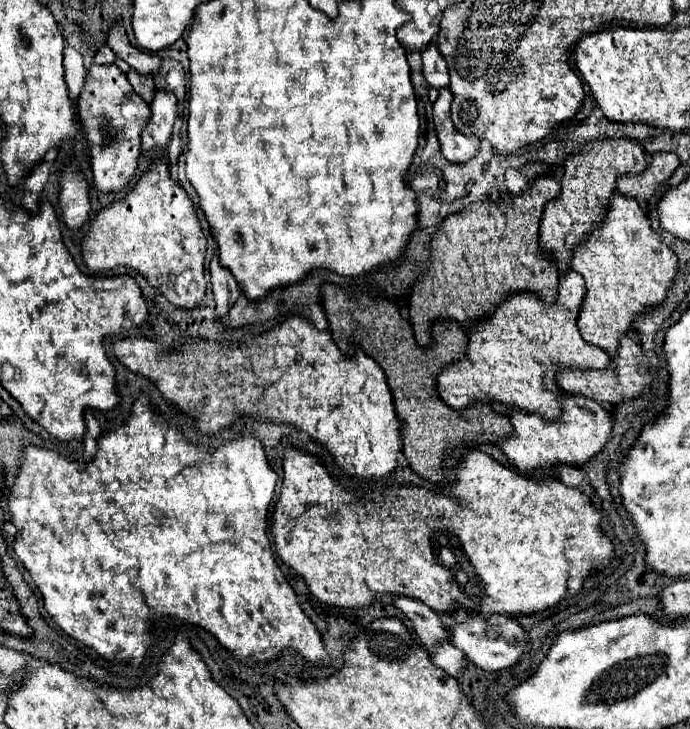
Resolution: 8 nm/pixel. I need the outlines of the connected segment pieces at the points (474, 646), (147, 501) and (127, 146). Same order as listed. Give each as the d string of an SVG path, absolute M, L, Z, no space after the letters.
M457 609L451 619L455 621L453 629L449 629L451 633L451 643L461 649L471 663L475 663L477 667L485 669L485 671L501 671L501 669L509 669L511 665L515 665L519 661L519 657L525 651L525 629L511 617L507 615L493 615L491 619L483 619L479 615L467 619L467 611L465 609Z
M147 395L135 401L131 417L123 423L121 429L115 429L113 433L105 433L99 439L99 450L95 459L87 465L75 465L61 457L55 451L39 449L39 447L27 447L23 453L23 461L19 467L19 475L15 479L15 485L11 489L9 497L9 509L11 509L11 521L17 527L15 537L15 553L21 559L23 567L29 571L31 579L35 581L37 589L43 595L43 605L47 613L53 617L53 621L73 639L79 643L95 649L99 657L107 661L123 661L131 667L139 667L145 659L145 653L151 645L150 635L153 621L159 617L167 616L188 623L195 623L197 627L209 631L235 659L239 659L243 665L255 665L255 663L271 663L275 661L285 649L291 649L297 657L303 659L305 665L313 667L329 667L331 657L325 651L323 639L317 631L317 627L309 621L309 617L299 607L297 595L289 581L285 579L283 571L279 569L275 555L271 551L271 541L267 535L267 513L269 503L273 499L277 485L277 475L269 467L267 457L263 453L261 441L255 435L241 435L225 445L209 447L209 445L193 445L189 443L177 429L169 427L167 423L159 423L157 413L149 405Z
M91 65L83 93L77 99L79 117L83 121L87 141L89 141L89 157L91 157L91 169L93 169L93 185L101 193L119 193L131 185L137 173L137 161L141 155L141 131L147 125L147 119L151 117L149 105L133 93L131 83L127 81L125 73L117 65Z

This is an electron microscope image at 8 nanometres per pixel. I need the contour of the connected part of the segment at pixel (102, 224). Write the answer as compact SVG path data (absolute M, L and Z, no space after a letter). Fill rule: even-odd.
M151 163L149 171L125 199L97 213L83 239L83 259L91 273L109 273L115 267L129 267L141 273L169 303L181 309L195 309L205 299L205 249L207 239L193 203L183 187L169 179L165 163Z

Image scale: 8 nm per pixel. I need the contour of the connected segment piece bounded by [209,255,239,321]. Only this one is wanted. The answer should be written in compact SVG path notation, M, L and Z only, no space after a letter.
M217 255L213 257L211 261L211 291L215 295L215 315L217 315L217 321L221 321L229 309L235 305L237 297L239 297L239 283L235 281L235 277L231 275L229 269L221 267L219 261L217 261Z

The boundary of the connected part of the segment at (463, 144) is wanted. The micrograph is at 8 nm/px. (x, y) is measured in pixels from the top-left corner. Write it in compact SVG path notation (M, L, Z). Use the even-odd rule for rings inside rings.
M441 89L439 99L433 105L433 117L435 117L435 131L439 137L439 145L441 145L441 153L449 163L467 163L475 157L475 153L479 151L479 139L477 137L467 137L461 135L453 123L451 123L451 91L449 89Z

